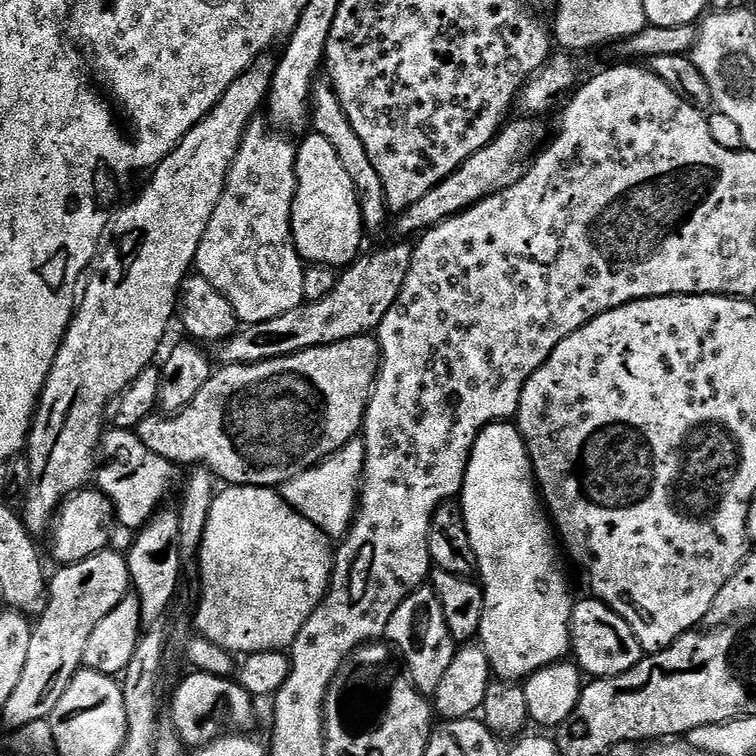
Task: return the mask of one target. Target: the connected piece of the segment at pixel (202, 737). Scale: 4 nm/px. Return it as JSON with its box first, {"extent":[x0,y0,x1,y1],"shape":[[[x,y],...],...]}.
{"extent":[171,670,256,750],"shape":[[[195,670],[187,673],[189,676],[176,688],[176,693],[172,696],[172,720],[171,727],[176,729],[180,735],[180,740],[192,750],[204,748],[211,744],[213,740],[219,740],[222,736],[233,734],[248,734],[256,724],[256,708],[254,698],[235,679],[206,674]]]}

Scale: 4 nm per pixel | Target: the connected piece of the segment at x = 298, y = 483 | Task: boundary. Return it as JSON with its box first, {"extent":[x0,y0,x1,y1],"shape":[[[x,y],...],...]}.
{"extent":[282,439,366,542],"shape":[[[363,439],[351,440],[342,450],[338,450],[321,464],[315,464],[310,470],[298,474],[298,478],[290,478],[290,482],[282,485],[282,495],[290,507],[298,510],[318,530],[328,535],[329,541],[339,542],[348,535],[352,527],[360,498],[360,485],[364,479],[364,459],[366,450]]]}

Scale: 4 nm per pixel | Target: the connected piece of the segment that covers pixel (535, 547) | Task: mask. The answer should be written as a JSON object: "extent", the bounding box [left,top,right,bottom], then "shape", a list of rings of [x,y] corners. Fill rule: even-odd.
{"extent":[462,423,574,682],"shape":[[[515,423],[488,424],[478,434],[464,475],[462,507],[470,546],[474,546],[476,555],[478,580],[484,590],[478,643],[486,650],[493,673],[501,681],[520,682],[546,666],[561,663],[572,647],[574,595],[560,561],[562,548],[553,521],[542,503],[536,477],[532,474],[528,447]]]}

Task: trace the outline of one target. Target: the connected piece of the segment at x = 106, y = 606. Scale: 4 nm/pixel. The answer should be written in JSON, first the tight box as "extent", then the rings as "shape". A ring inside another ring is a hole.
{"extent":[2,550,132,733],"shape":[[[105,550],[77,564],[60,566],[55,570],[56,577],[51,577],[48,586],[48,605],[35,621],[32,630],[30,650],[26,653],[26,666],[22,670],[22,678],[18,678],[14,694],[10,694],[10,698],[2,706],[4,724],[9,733],[19,732],[21,728],[30,726],[30,722],[47,720],[50,714],[54,714],[54,706],[58,706],[62,694],[66,694],[66,686],[70,686],[70,682],[83,665],[90,634],[94,634],[98,622],[102,622],[102,618],[106,618],[106,614],[110,614],[110,610],[114,610],[114,606],[118,606],[122,598],[129,596],[132,588],[127,555],[115,550]]]}

